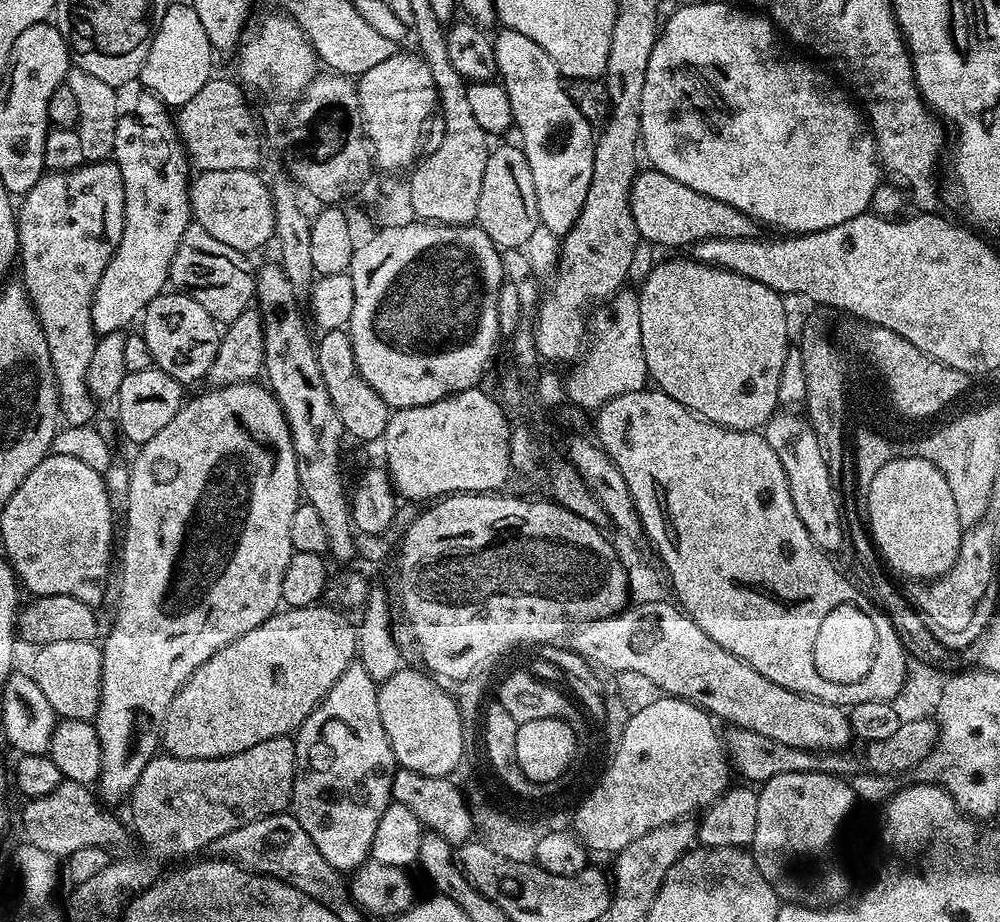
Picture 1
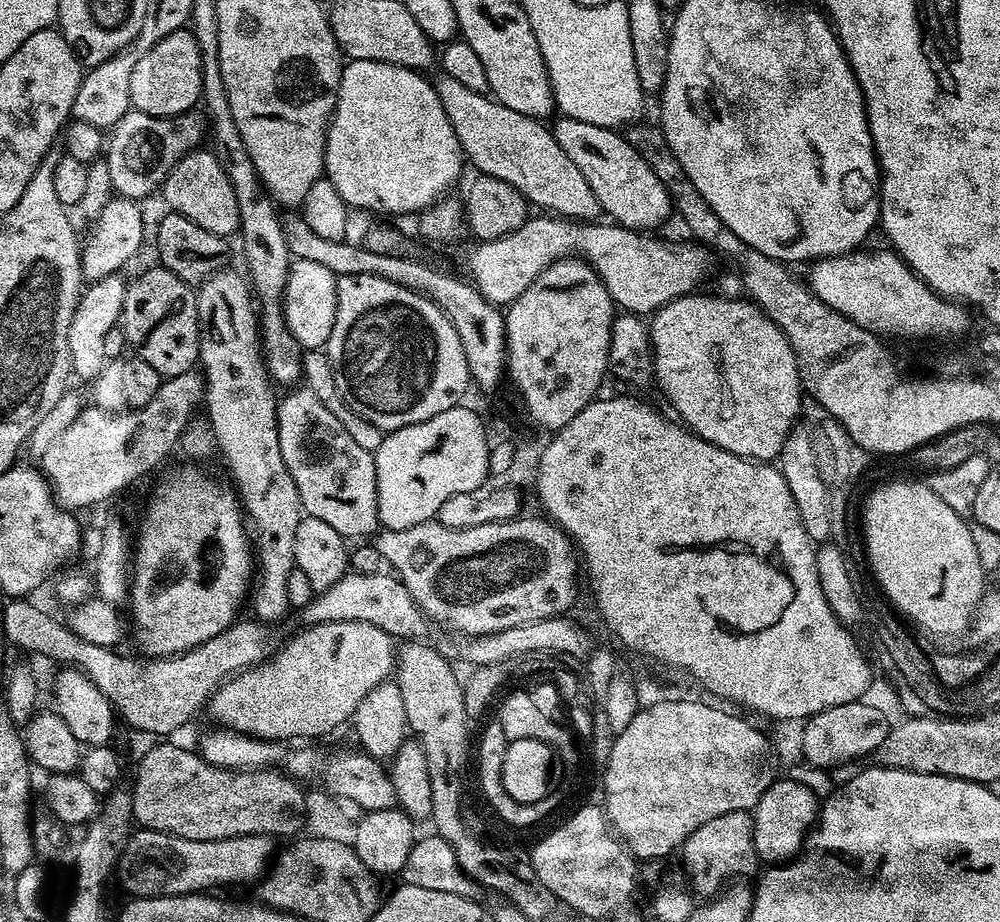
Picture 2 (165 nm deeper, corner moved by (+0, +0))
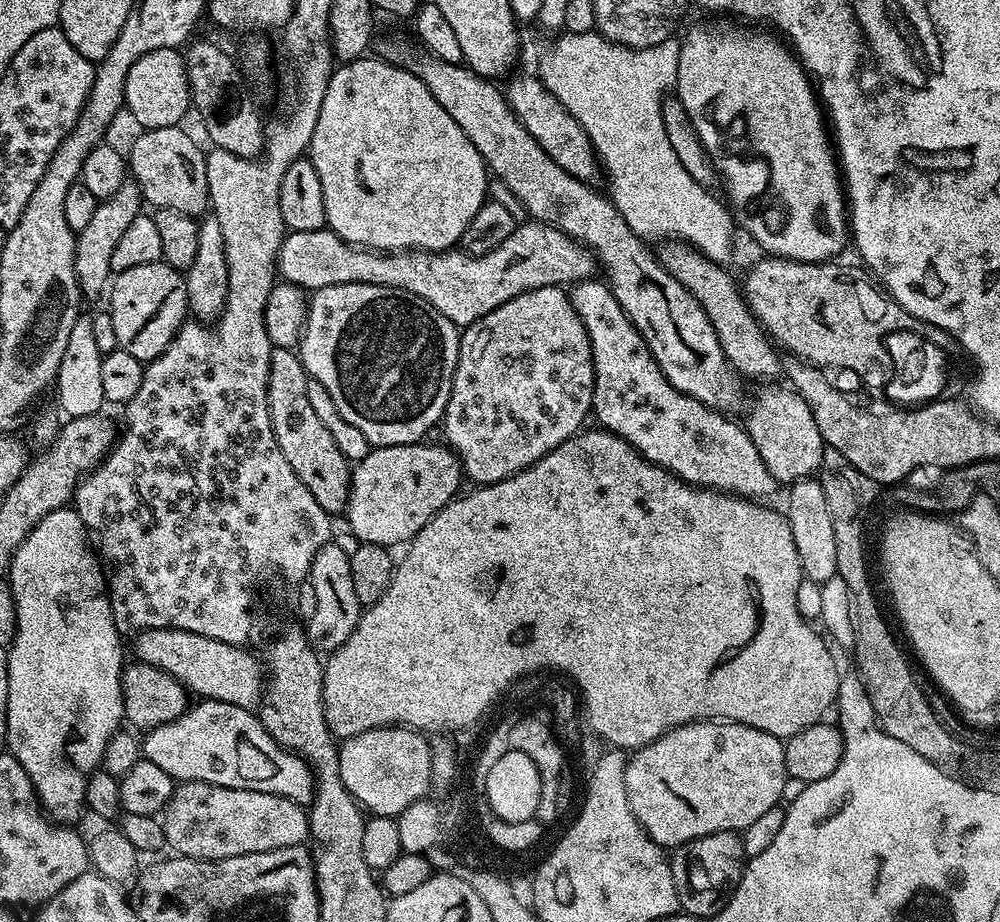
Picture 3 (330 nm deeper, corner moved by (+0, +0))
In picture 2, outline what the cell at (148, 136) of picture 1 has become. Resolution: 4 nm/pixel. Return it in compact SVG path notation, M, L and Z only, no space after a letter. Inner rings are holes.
M123 275L107 276L89 283L80 293L80 301L76 304L74 318L70 322L70 358L72 372L80 375L88 382L95 381L105 371L105 339L110 330L120 324L120 315L124 309L124 300L128 297L128 284Z

